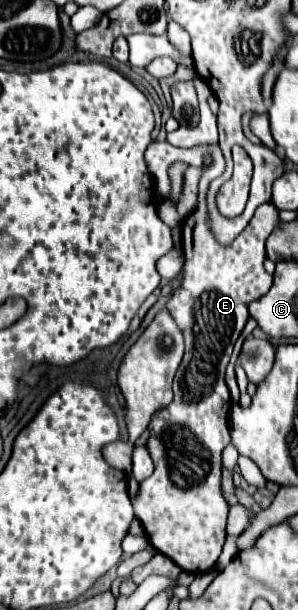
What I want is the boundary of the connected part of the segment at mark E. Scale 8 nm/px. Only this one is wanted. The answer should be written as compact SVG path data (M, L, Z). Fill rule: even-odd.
M152 142L145 151L145 161L155 180L156 190L165 198L170 194L170 181L164 181L162 176L167 173L170 160L179 160L203 170L197 206L183 222L185 264L181 286L167 302L167 310L185 336L185 356L173 380L173 402L159 410L149 424L151 436L147 448L155 462L155 472L139 484L137 496L131 498L131 504L151 546L173 558L181 570L201 574L211 570L221 554L229 510L221 492L221 452L231 440L227 426L231 396L225 384L225 368L233 344L249 320L249 302L261 298L271 288L273 276L263 268L265 240L279 224L279 216L277 208L267 202L255 210L247 228L229 248L215 244L215 238L207 228L205 192L209 182L221 176L225 168L219 146L175 148L167 142ZM205 156L211 158L209 166L205 166Z

